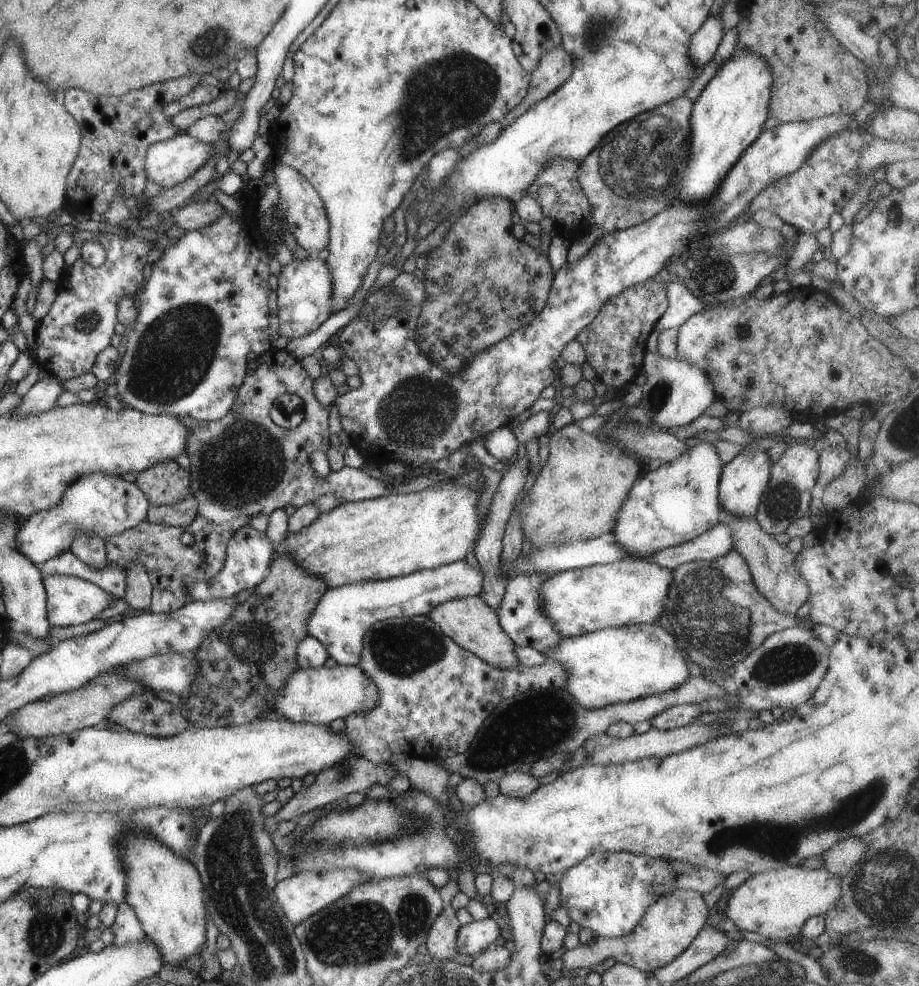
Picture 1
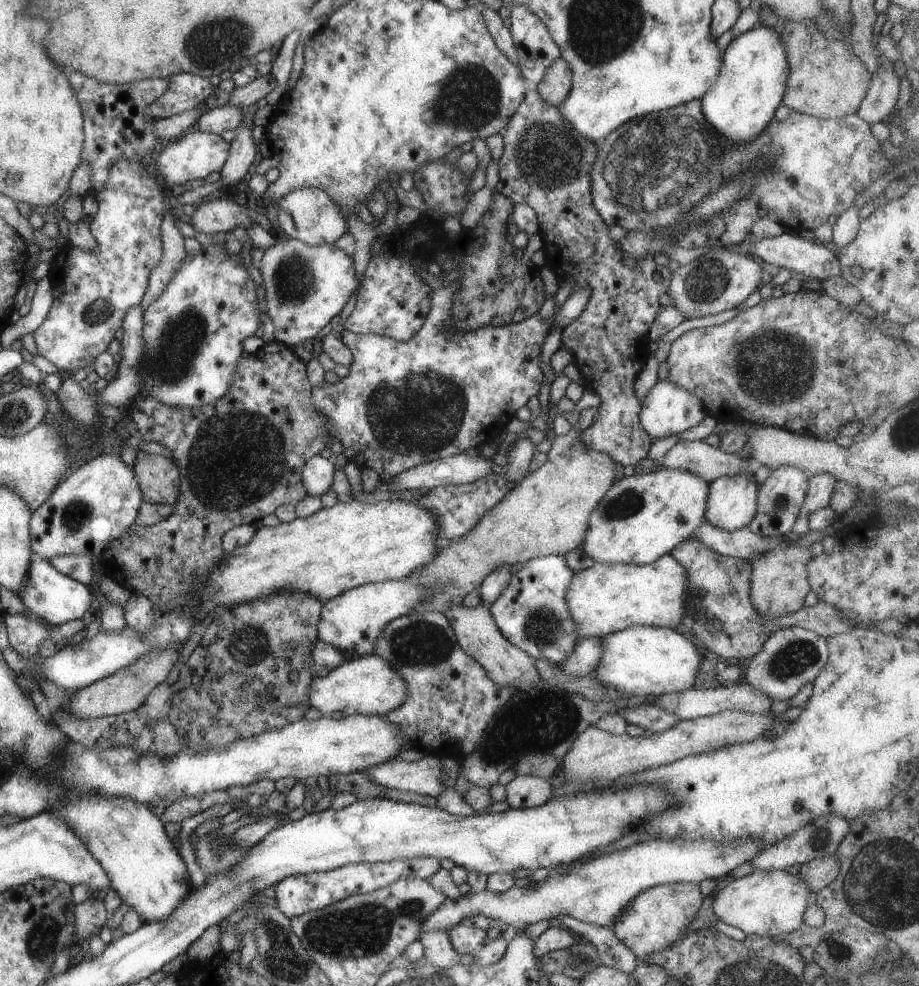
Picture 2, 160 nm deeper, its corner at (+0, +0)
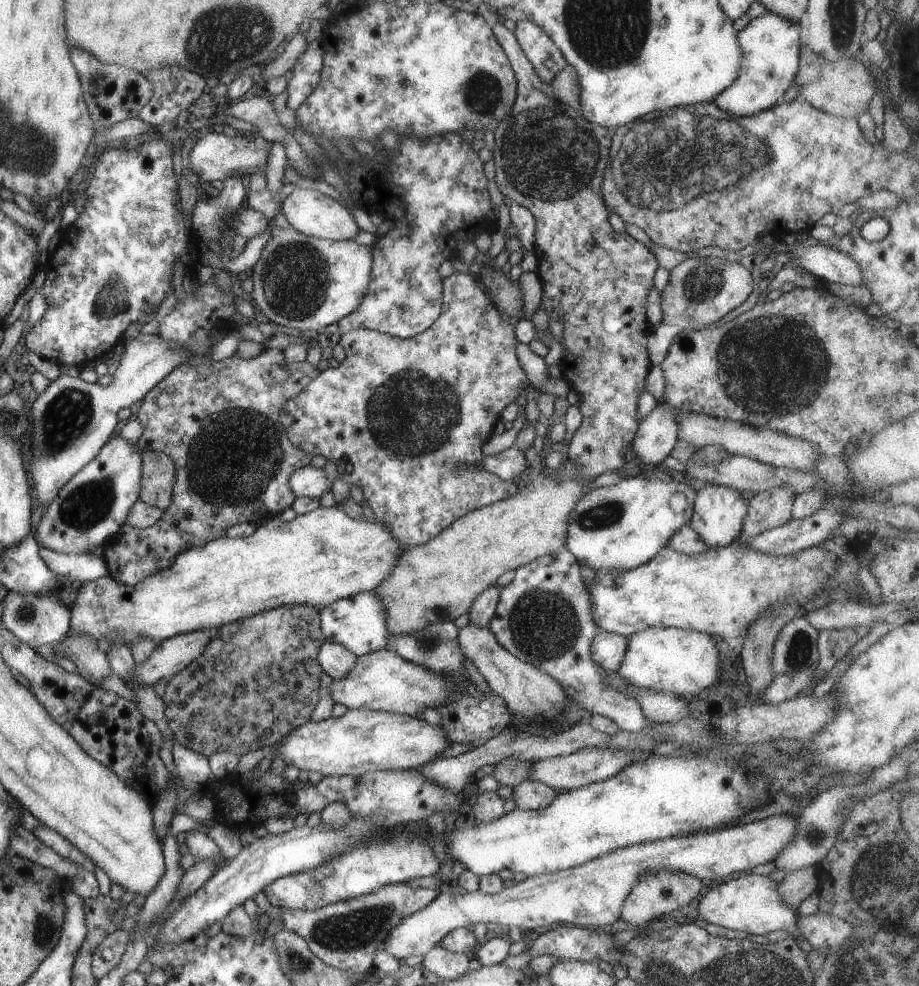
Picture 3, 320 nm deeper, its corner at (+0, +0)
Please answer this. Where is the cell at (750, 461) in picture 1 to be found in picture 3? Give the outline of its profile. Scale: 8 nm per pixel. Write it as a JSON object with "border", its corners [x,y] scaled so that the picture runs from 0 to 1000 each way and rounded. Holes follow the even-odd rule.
{"border":[[[773,490],[757,499],[749,531],[770,556],[788,555],[798,550],[805,542],[807,527],[812,519],[813,512],[803,497]]]}

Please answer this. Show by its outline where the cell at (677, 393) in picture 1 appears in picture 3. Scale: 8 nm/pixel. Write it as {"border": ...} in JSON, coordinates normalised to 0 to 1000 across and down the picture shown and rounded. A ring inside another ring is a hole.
{"border":[[[718,407],[694,428],[691,444],[687,448],[691,471],[711,471],[714,475],[720,473],[721,467],[737,449],[736,422],[739,419],[740,415]]]}

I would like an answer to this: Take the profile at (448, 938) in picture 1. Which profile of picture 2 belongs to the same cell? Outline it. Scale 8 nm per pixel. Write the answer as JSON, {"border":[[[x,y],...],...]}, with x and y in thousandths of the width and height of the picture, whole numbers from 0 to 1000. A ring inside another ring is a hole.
{"border":[[[469,944],[456,949],[460,973],[467,978],[486,984],[499,977],[501,968],[492,960],[486,944]]]}

